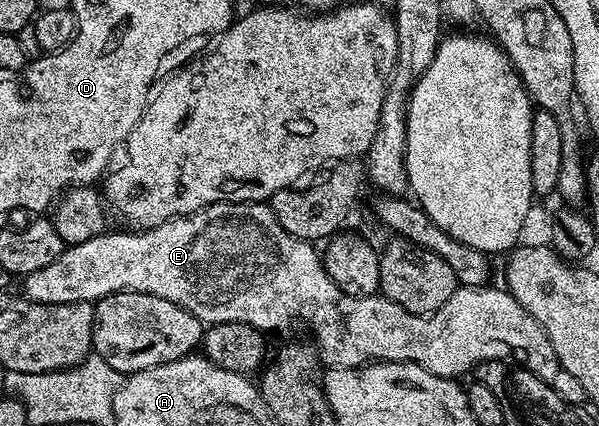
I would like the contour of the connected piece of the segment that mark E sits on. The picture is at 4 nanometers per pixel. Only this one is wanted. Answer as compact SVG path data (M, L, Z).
M219 201L190 214L188 217L176 217L173 221L167 221L153 229L123 232L111 233L111 231L105 231L99 233L94 239L86 239L86 243L67 246L64 253L58 255L58 259L54 259L54 263L49 263L47 267L41 267L40 270L27 274L23 278L23 296L34 303L57 305L58 303L78 303L79 301L95 303L101 297L111 293L145 293L146 295L158 295L162 299L170 299L170 303L178 303L178 307L190 311L199 321L203 321L208 325L249 325L250 328L257 331L280 329L283 327L284 321L292 321L297 317L298 320L305 321L312 328L313 338L311 337L311 340L319 352L319 360L325 366L334 369L359 369L360 366L374 361L409 361L415 365L426 367L426 371L430 371L439 377L460 379L463 378L463 373L471 374L476 366L483 363L483 361L504 361L507 358L506 355L509 349L520 360L517 362L534 375L538 375L538 379L551 383L554 375L558 375L560 370L560 360L548 338L547 331L537 323L534 315L530 315L530 311L526 311L522 307L522 303L518 303L518 299L512 297L507 288L492 289L493 287L488 285L460 285L454 291L454 295L450 295L450 299L446 299L446 303L442 303L442 307L438 307L436 313L427 315L406 311L406 307L394 303L389 297L383 295L373 295L371 297L346 295L346 291L342 291L328 278L328 273L324 270L324 262L317 246L313 242L303 241L294 235L290 235L290 231L286 231L286 227L282 227L278 223L271 204L262 201Z

